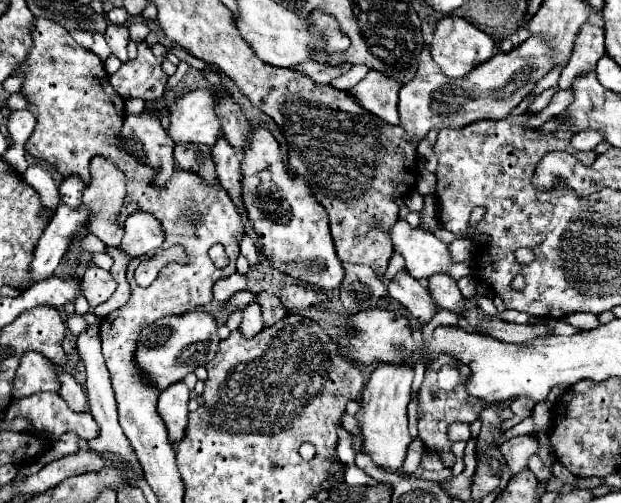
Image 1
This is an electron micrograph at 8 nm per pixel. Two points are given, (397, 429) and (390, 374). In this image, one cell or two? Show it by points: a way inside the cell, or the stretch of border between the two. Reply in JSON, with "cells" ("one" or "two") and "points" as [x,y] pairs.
{"cells":"one","points":[[391,402]]}

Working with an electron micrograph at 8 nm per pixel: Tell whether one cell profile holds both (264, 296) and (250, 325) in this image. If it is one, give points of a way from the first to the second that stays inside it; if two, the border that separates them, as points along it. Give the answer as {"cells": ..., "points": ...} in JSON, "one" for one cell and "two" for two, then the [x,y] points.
{"cells":"two","points":[[257,301],[258,304],[262,305],[262,308],[264,309],[264,327]]}

